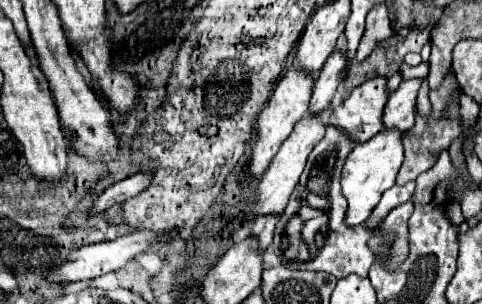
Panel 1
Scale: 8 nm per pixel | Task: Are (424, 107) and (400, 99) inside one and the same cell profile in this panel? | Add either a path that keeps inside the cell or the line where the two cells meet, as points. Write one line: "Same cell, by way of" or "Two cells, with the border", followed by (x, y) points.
Two cells, with the border (417, 114), (416, 101), (418, 98), (419, 90), (423, 85), (423, 78)

